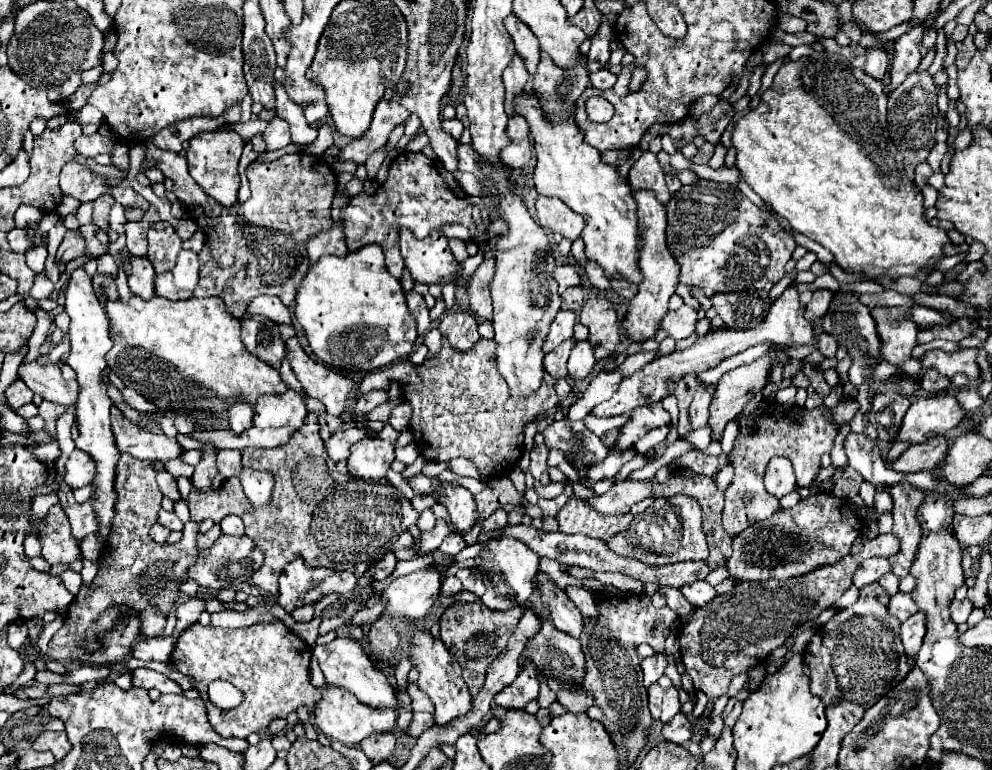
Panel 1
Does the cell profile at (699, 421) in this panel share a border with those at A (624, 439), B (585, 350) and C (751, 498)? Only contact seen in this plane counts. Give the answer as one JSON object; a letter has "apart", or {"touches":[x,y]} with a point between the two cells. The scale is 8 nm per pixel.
{"A":"apart","B":"apart","C":"apart"}

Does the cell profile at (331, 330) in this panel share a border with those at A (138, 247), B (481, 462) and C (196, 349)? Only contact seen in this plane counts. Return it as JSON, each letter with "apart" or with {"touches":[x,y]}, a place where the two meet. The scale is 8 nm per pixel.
{"A":"apart","B":{"touches":[385,365]},"C":"apart"}

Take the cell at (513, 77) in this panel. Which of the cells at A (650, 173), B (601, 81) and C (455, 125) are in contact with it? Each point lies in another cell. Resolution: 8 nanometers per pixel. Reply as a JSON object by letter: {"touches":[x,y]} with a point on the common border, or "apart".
{"A":"apart","B":"apart","C":"apart"}

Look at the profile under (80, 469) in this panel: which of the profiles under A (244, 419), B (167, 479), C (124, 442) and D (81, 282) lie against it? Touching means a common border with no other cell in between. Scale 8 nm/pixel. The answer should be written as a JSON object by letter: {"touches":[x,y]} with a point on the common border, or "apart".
{"A":"apart","B":"apart","C":"apart","D":{"touches":[93,459]}}

